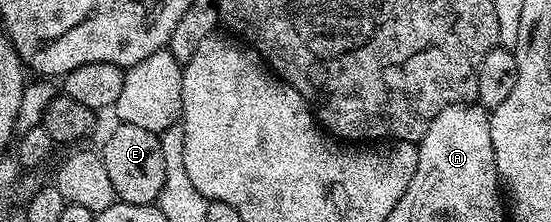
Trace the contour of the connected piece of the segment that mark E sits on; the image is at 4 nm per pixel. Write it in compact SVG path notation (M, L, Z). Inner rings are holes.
M126 122L114 127L105 147L100 147L99 150L103 165L107 168L107 176L111 179L111 188L115 188L117 198L127 204L154 205L161 194L164 176L167 174L160 137L147 132L147 128L135 128L135 124Z

